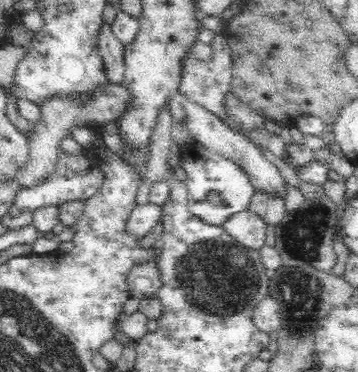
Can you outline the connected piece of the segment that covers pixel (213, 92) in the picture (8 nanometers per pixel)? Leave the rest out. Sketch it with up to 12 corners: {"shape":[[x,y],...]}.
{"shape":[[219,36],[216,59],[189,53],[179,90],[241,131],[227,114],[231,52]]}

